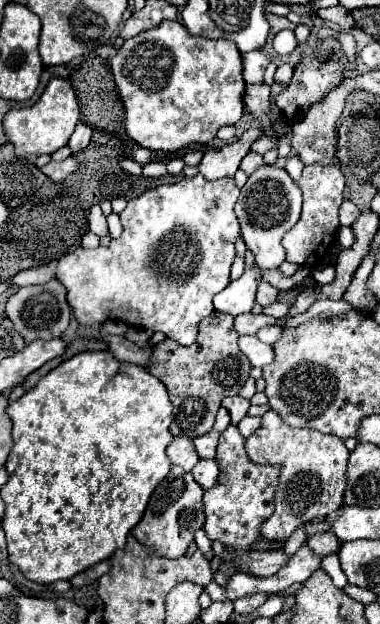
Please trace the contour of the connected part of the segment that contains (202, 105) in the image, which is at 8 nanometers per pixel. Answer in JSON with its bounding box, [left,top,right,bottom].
[109,21,245,151]

